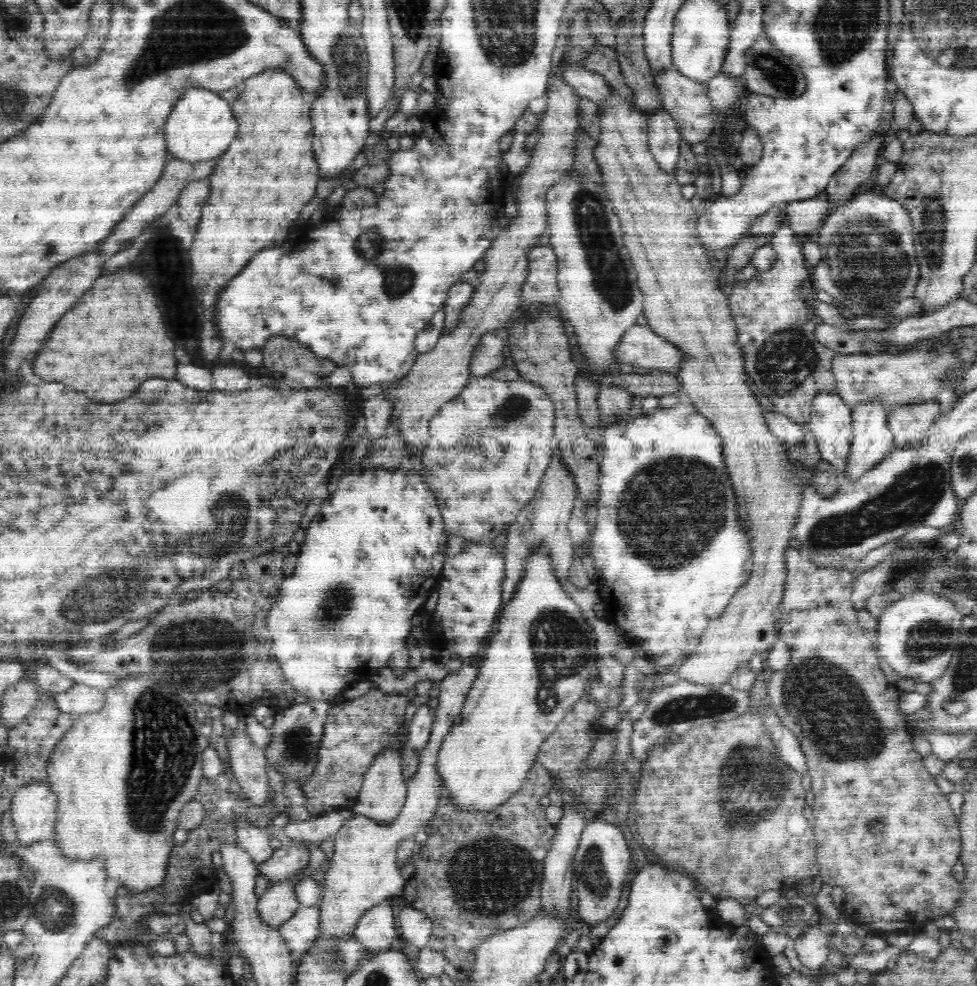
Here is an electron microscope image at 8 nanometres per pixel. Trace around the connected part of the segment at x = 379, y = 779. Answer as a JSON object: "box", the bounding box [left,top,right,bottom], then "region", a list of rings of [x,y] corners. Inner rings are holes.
{"box":[350,746,407,823],"region":[[[389,746],[380,753],[364,775],[358,798],[350,808],[378,823],[392,822],[404,806],[407,795],[407,779],[404,778],[402,768],[402,754],[405,746]]]}

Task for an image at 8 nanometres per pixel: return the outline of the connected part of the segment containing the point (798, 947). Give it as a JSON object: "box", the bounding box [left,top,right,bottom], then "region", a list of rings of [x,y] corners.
{"box":[793,928,829,968],"region":[[[810,928],[808,934],[800,938],[800,942],[793,944],[793,948],[804,967],[822,968],[828,960],[829,946],[826,946],[826,938],[820,928]]]}

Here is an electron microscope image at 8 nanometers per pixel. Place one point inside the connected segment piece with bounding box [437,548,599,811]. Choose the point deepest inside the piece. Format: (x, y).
(543, 651)

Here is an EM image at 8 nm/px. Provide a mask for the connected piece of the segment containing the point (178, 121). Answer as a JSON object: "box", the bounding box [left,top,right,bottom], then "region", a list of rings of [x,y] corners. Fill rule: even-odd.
{"box":[166,86,238,164],"region":[[[192,86],[176,100],[172,114],[166,122],[166,148],[174,159],[199,164],[224,154],[238,134],[238,122],[232,114],[231,104],[212,90]]]}

